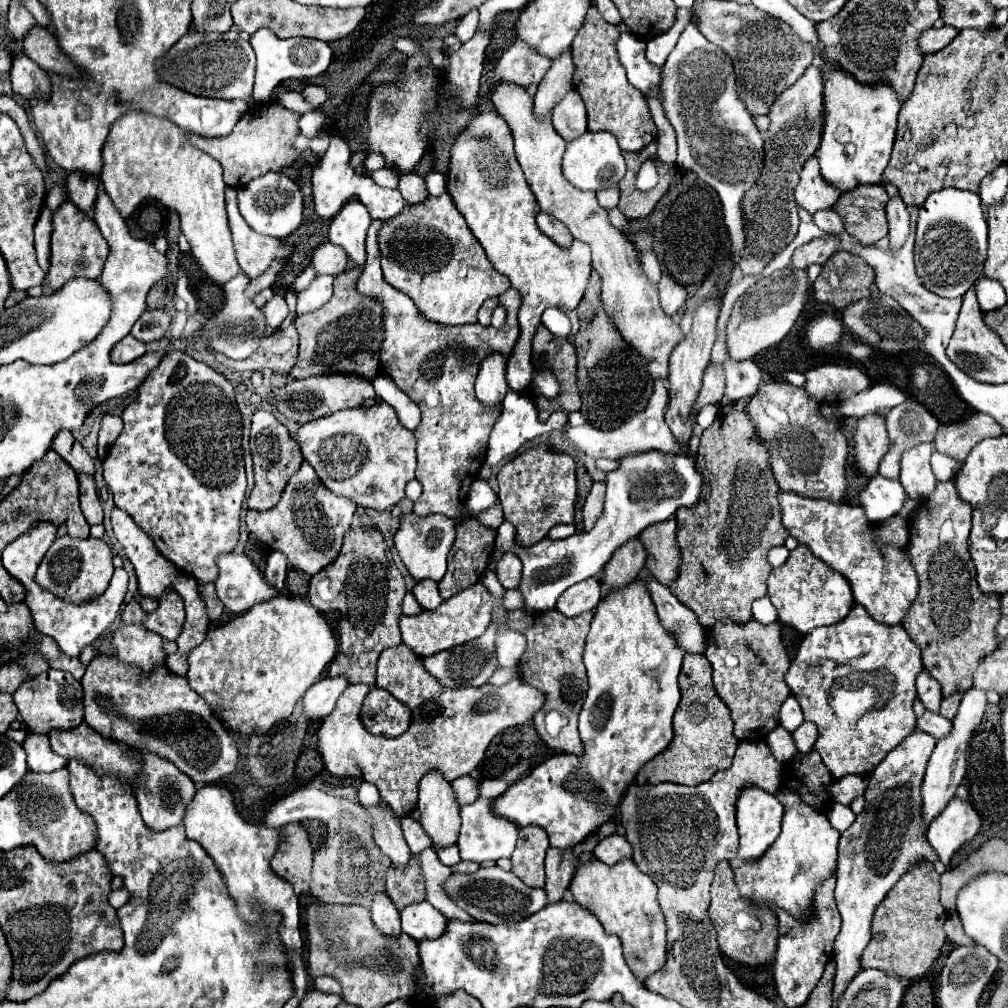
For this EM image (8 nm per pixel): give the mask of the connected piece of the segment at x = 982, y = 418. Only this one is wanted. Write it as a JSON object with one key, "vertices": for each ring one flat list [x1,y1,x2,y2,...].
{"vertices":[[973,414,971,418,957,424,943,424,935,436,935,448,959,462,967,458,971,448,993,436,1001,436,1001,426,987,414]]}

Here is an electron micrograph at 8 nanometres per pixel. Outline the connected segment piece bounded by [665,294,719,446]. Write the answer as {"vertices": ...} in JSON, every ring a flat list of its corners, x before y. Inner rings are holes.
{"vertices":[[715,294,705,300,697,310,693,318,693,330,675,346,669,362,669,378,667,378,667,388,669,388,669,406,665,412,665,422,673,436,679,442,685,442,689,446,693,438,693,402,697,400,697,394,701,392,701,378,705,368,711,362,711,348,715,342,715,322,719,316,719,302]]}

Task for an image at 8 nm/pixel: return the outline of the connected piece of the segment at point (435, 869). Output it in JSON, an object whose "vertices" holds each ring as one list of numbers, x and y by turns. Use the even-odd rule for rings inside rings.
{"vertices":[[423,850,419,854,421,866,423,866,423,876,427,882,427,900,445,916,453,916,459,920,473,920,467,912,463,912,455,900,445,892,445,882,453,874,453,870,445,864,439,862,437,854,433,850]]}

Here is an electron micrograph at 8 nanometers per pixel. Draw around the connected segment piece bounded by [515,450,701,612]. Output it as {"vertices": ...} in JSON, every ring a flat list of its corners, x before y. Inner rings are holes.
{"vertices":[[649,450,645,454,629,454,629,458,619,458,619,468,607,472,605,476,605,484,607,484,607,498,605,498,605,512,603,516,597,520,597,524,593,526,591,532,579,532,573,534,565,540,551,540,551,538,543,538,541,542,529,546,529,548,517,548,515,554,521,558,523,562,523,576,519,582,519,592,523,596,525,608,529,612,545,612,545,610,553,610,557,598,573,584,597,576,603,566,607,564,607,560,611,558,611,554,615,552,617,546,621,546,623,542,627,542,629,538,637,536,641,530,645,530,647,526,667,520,671,518,677,508,681,506,693,506,699,500,699,492,701,492,701,476,695,470,695,462,687,456,679,456,679,454,657,454,657,450]]}

